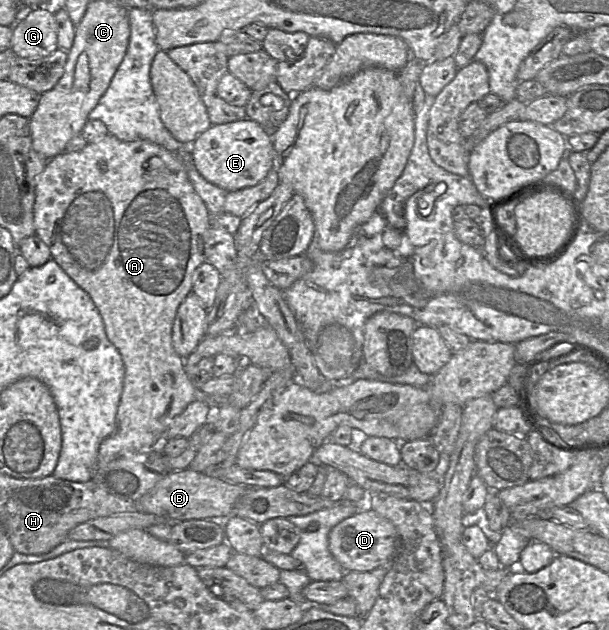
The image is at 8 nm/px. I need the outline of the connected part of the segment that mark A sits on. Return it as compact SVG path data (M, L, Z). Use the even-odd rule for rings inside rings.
M107 134L103 139L97 142L87 143L87 145L79 151L64 151L47 161L44 170L37 180L33 214L35 235L49 247L51 258L90 296L103 320L106 336L120 353L125 367L124 383L116 413L115 429L113 433L100 444L97 455L98 464L106 464L125 455L137 455L138 453L145 453L156 447L160 447L164 440L166 430L173 419L191 402L204 402L213 410L222 406L242 409L257 395L263 384L272 374L269 369L251 363L246 364L234 375L236 382L231 393L226 395L210 395L194 385L192 379L184 369L185 359L180 357L172 346L172 327L177 309L181 302L192 291L193 274L195 270L206 261L204 255L206 233L212 222L212 216L206 204L195 191L188 178L185 165L177 154L147 140L122 141L110 134Z

